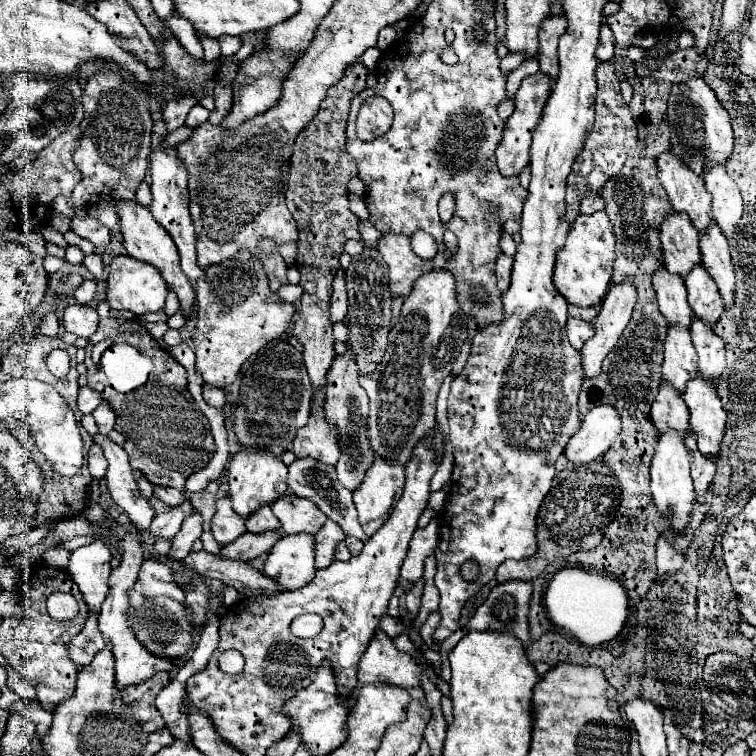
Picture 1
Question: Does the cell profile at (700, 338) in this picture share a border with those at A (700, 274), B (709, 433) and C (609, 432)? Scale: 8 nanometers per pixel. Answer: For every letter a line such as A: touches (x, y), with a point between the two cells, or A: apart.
A: touches (703, 322)
B: touches (708, 380)
C: apart

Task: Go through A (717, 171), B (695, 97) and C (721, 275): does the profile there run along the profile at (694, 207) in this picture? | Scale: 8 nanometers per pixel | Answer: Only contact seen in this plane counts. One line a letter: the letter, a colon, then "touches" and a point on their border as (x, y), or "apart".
A: touches (711, 197)
B: touches (685, 164)
C: touches (707, 228)

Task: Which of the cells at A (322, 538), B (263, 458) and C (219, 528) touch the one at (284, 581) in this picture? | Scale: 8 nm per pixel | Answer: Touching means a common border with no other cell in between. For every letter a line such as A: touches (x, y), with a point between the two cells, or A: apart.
A: touches (314, 551)
B: apart
C: apart

